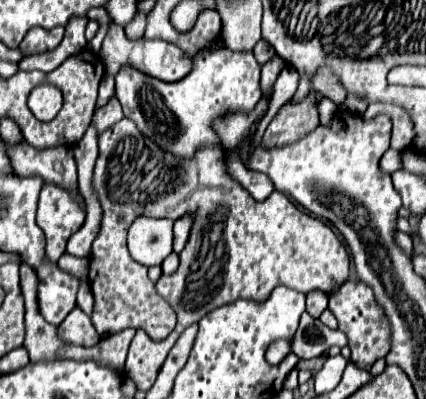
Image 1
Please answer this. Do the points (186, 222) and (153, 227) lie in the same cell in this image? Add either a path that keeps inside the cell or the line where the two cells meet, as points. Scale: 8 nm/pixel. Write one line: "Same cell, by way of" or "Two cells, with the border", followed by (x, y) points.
Two cells, with the border (173, 251), (172, 244), (174, 239), (174, 222)

